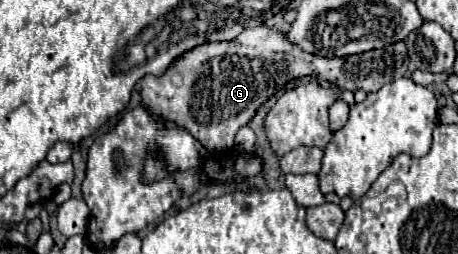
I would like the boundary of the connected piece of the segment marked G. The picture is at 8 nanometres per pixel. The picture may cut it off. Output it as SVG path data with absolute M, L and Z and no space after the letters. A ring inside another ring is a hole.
M257 26L241 32L241 36L231 42L201 44L185 52L185 56L177 58L171 64L165 76L145 76L141 80L141 98L149 112L175 120L187 132L199 136L199 142L205 148L223 152L233 148L237 130L241 126L247 126L257 110L297 76L327 80L341 90L355 92L363 88L365 92L377 92L383 84L393 82L397 76L403 78L407 64L409 56L403 42L391 44L387 50L379 48L343 58L323 58L301 50L275 28ZM175 76L179 78L179 84L173 82Z

